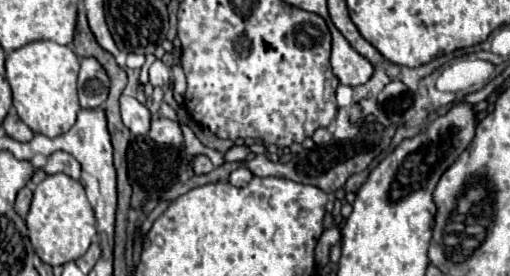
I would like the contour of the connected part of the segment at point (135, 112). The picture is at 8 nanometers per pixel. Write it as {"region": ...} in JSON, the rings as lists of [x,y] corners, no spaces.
{"region":[[[120,96],[120,112],[124,126],[134,134],[146,134],[150,128],[150,112],[146,106],[142,106],[134,96]]]}

